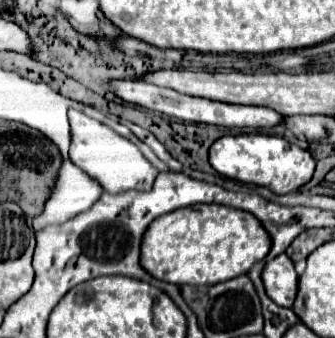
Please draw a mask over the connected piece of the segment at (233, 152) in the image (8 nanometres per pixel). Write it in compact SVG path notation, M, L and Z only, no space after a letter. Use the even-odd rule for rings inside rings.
M261 133L217 139L209 149L209 161L215 171L219 171L229 179L269 187L271 191L281 195L297 191L313 177L315 171L315 159L309 155L309 151L285 141L283 137L261 135Z

